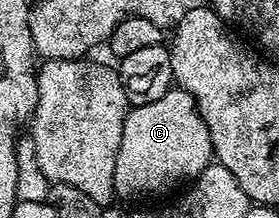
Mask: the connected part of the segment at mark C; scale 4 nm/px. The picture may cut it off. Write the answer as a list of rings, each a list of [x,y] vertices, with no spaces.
[[[170,88],[160,99],[128,109],[113,172],[115,192],[120,199],[159,194],[174,182],[198,178],[212,162],[209,128],[203,123],[194,99],[179,88]]]

